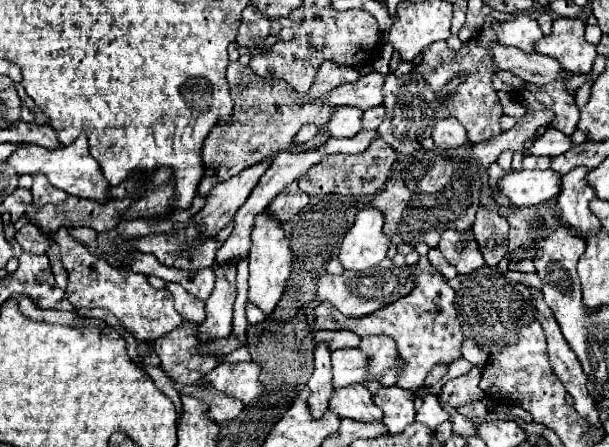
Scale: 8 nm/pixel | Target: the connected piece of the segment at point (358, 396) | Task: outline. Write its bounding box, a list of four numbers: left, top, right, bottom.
[330,384,382,424]

